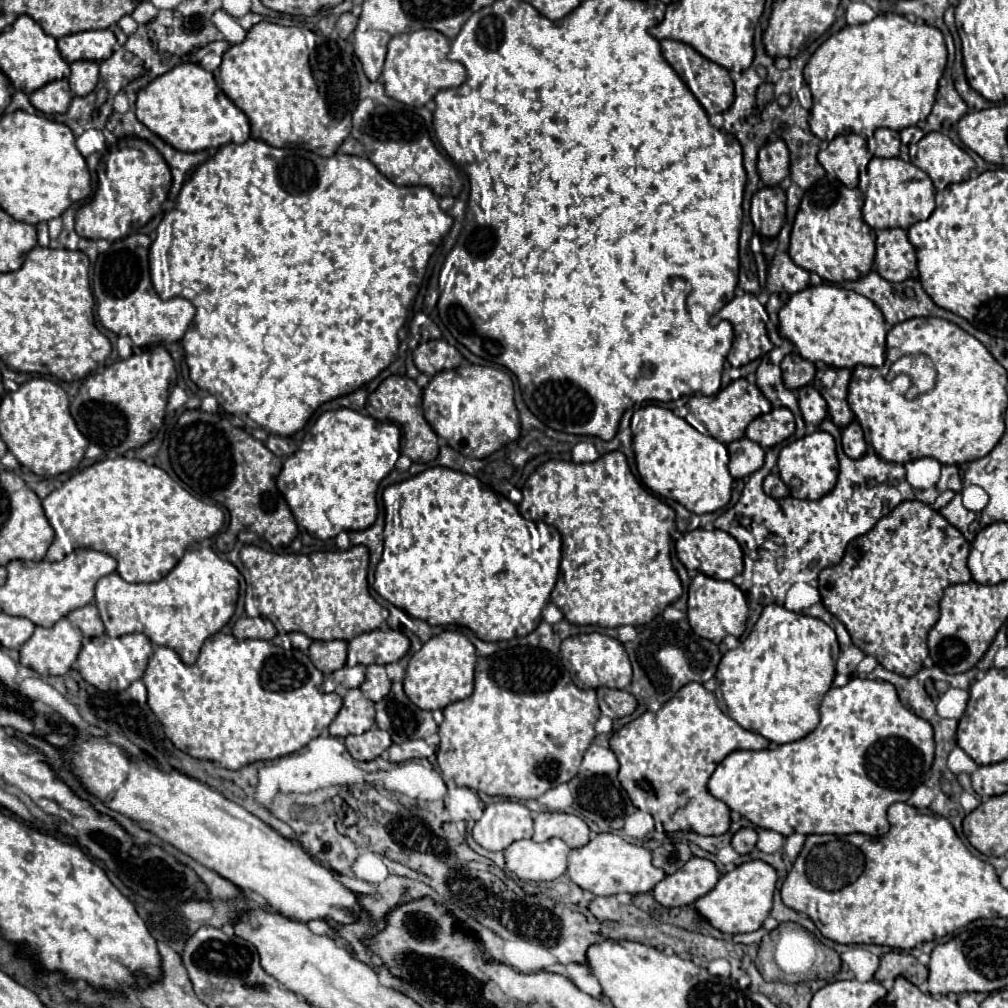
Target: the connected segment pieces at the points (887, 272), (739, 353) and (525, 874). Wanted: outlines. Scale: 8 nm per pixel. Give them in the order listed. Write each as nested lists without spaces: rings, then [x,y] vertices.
[[[886,228],[876,240],[876,270],[890,282],[904,282],[916,272],[916,250],[908,242],[906,230]]]
[[[744,294],[736,296],[720,310],[720,318],[728,320],[734,328],[734,342],[728,354],[728,362],[736,368],[762,358],[774,348],[768,340],[766,324],[760,318],[758,306],[762,304],[754,294]]]
[[[560,838],[546,842],[518,840],[504,850],[506,868],[522,880],[548,882],[564,874],[570,848]]]

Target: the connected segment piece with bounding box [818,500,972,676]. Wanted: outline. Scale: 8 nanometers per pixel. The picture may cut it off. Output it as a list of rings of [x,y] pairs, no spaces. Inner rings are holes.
[[[918,500],[902,502],[888,516],[878,520],[868,534],[854,538],[848,544],[840,564],[824,568],[820,572],[818,590],[822,604],[846,626],[852,642],[864,654],[876,656],[876,660],[890,672],[896,672],[900,676],[914,676],[928,656],[926,636],[940,616],[938,602],[942,598],[942,592],[950,584],[972,580],[966,566],[968,552],[970,544],[966,542],[966,538],[940,512]]]

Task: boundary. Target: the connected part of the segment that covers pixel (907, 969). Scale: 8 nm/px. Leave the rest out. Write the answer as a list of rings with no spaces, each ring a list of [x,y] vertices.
[[[888,952],[882,956],[874,978],[878,982],[882,982],[886,978],[896,978],[896,976],[904,976],[912,984],[920,984],[926,980],[928,970],[924,966],[920,966],[916,962],[916,958],[910,956],[908,952]]]

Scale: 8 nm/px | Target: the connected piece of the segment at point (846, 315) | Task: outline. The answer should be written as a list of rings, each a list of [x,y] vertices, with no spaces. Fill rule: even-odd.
[[[832,284],[808,286],[806,290],[800,290],[790,298],[790,302],[780,310],[778,317],[780,336],[788,338],[796,346],[798,354],[810,362],[824,362],[834,368],[854,368],[858,364],[882,366],[886,360],[884,316],[872,300],[856,292],[846,292],[846,288],[838,288]]]

